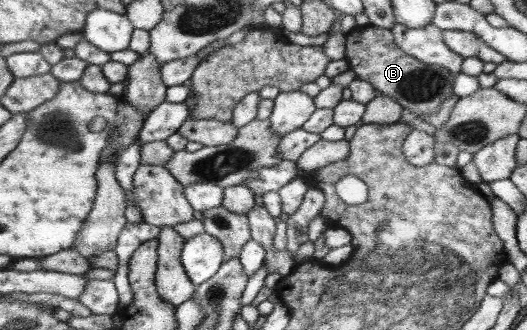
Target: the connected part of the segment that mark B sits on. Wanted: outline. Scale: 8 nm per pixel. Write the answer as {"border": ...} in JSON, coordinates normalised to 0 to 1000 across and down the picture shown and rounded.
{"border":[[[704,73],[674,82],[657,106],[655,176],[662,188],[664,209],[674,218],[676,239],[700,248],[719,285],[744,297],[791,355],[825,342],[839,321],[839,309],[846,309],[854,291],[861,291],[858,267],[861,267],[863,224],[841,200],[810,197],[770,164],[748,130],[746,103],[740,91],[729,91],[729,85],[717,85]]]}

